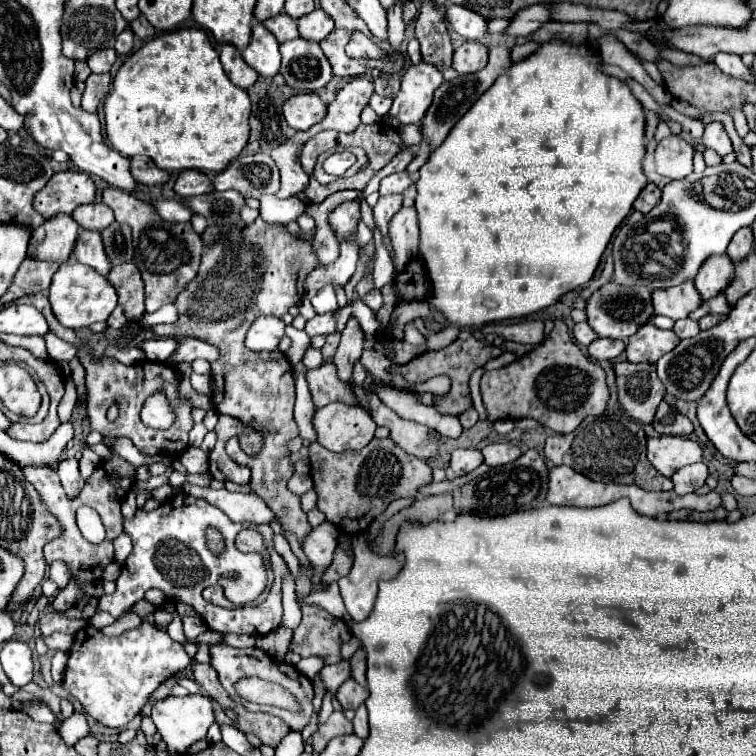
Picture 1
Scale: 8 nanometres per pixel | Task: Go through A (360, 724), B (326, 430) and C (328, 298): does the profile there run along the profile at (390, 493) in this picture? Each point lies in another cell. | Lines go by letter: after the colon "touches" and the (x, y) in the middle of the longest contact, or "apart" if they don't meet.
A: apart
B: touches (342, 451)
C: apart

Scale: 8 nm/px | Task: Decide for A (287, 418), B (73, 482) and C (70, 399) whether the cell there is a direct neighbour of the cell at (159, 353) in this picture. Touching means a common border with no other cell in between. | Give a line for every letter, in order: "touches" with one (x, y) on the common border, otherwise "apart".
A: touches (167, 336)
B: apart
C: apart

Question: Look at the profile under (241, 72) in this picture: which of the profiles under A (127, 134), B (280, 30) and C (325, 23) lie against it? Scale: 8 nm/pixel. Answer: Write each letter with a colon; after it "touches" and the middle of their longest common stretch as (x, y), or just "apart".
A: touches (227, 74)
B: apart
C: apart

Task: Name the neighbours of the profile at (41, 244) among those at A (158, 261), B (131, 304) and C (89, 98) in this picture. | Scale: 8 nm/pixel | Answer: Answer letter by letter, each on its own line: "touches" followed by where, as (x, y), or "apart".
A: apart
B: apart
C: apart

